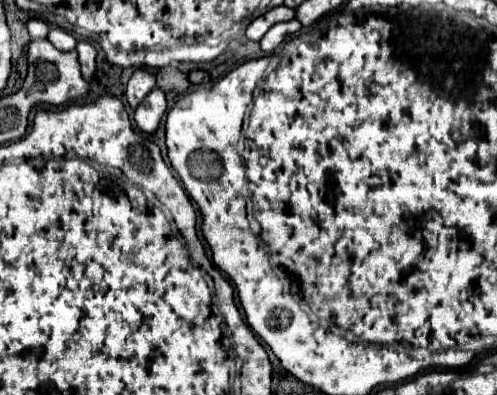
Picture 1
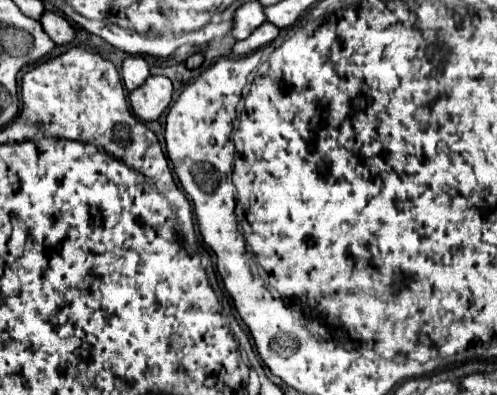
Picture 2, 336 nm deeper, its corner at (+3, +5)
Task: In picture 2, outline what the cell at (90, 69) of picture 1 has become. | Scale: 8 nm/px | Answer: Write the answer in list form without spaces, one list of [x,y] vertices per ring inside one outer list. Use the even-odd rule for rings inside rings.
[[[50,10],[44,12],[44,16],[40,18],[40,24],[44,28],[44,32],[58,44],[58,46],[64,46],[64,44],[70,44],[76,36],[74,28],[70,26],[70,22],[60,16],[60,14],[54,14]]]

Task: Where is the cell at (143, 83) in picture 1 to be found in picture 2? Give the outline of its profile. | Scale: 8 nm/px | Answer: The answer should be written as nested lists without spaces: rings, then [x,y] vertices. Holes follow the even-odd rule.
[[[128,56],[122,64],[122,80],[128,92],[132,92],[136,86],[142,86],[144,80],[150,76],[148,62],[142,56]]]

